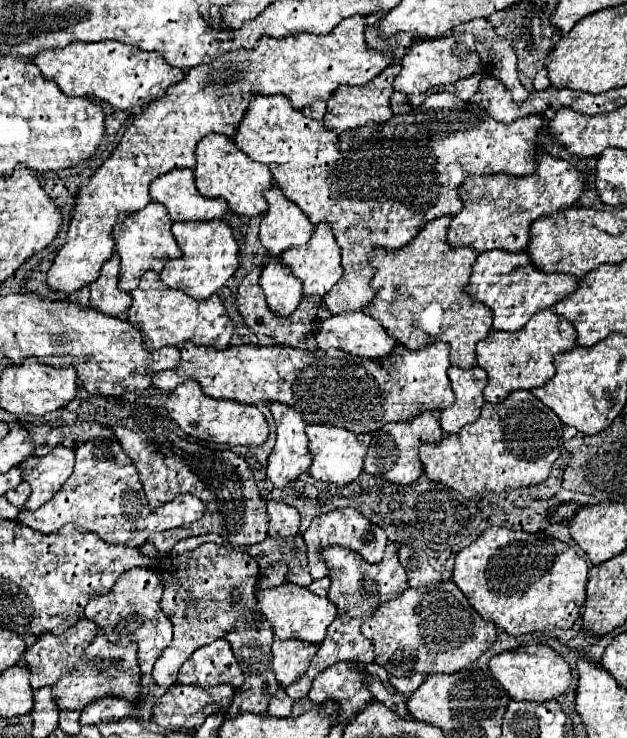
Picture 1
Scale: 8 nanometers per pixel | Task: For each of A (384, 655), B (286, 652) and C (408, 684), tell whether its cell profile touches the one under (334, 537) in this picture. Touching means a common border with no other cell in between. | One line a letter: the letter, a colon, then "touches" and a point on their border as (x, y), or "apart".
A: apart
B: apart
C: apart

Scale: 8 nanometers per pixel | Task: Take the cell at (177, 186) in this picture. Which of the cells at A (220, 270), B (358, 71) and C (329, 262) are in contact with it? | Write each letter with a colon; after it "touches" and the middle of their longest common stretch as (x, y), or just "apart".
A: touches (200, 221)
B: touches (161, 175)
C: apart

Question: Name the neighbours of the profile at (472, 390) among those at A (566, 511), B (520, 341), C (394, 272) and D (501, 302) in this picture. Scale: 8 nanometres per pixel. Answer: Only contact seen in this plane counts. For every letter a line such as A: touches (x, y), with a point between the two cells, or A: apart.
A: apart
B: touches (487, 380)
C: touches (463, 367)
D: apart

